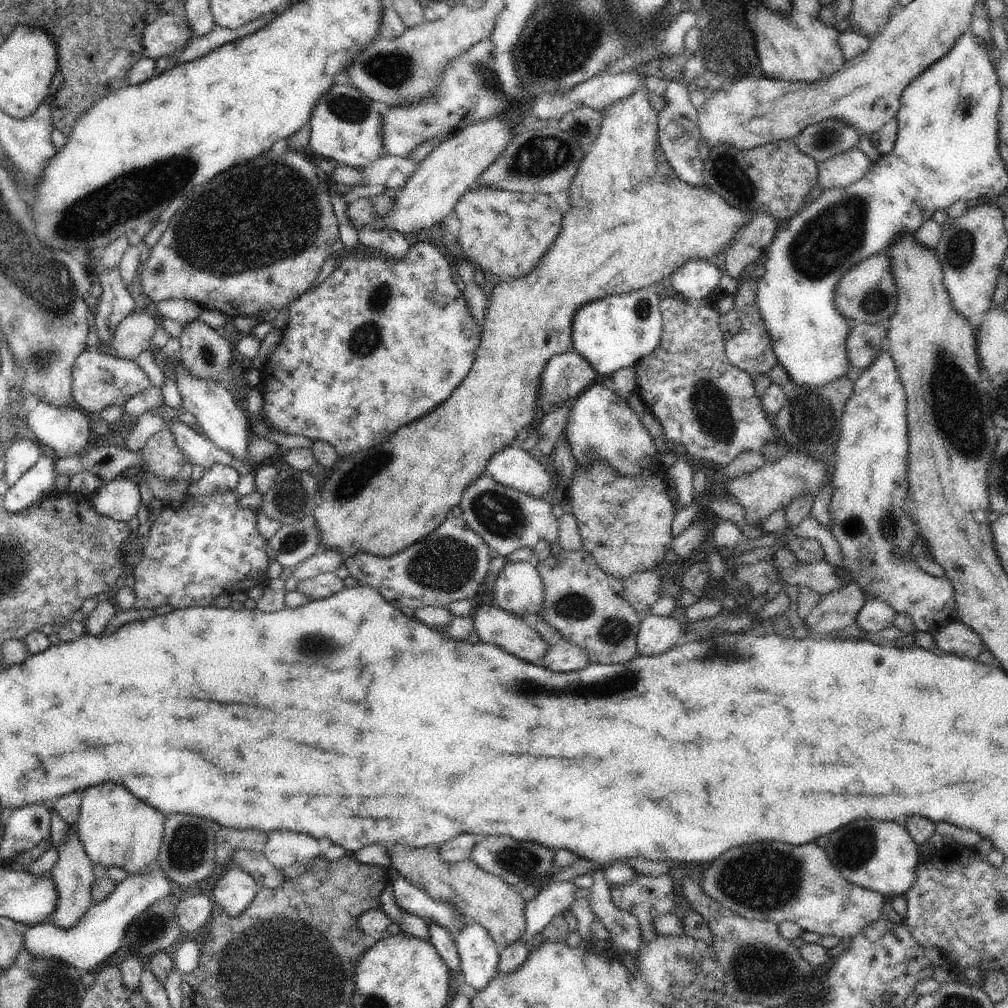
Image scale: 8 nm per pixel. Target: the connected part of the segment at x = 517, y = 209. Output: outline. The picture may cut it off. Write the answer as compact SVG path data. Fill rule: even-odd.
M490 185L465 192L454 209L461 222L459 244L467 260L481 266L488 274L507 280L532 272L554 242L563 217L550 195L503 191Z

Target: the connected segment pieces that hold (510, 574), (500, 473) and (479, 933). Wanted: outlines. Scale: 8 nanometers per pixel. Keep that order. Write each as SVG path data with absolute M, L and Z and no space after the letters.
M505 561L494 584L494 604L519 616L536 615L539 618L543 605L544 585L532 562Z
M519 443L510 444L492 455L486 473L498 484L533 497L540 497L552 485L549 472Z
M468 921L454 937L460 959L461 983L473 986L477 991L483 989L498 970L500 949L490 933L476 922Z

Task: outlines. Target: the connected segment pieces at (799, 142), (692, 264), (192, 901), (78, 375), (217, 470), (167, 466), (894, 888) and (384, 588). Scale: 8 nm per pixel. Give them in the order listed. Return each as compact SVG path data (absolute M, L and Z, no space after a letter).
M828 119L806 127L794 139L795 145L816 163L858 145L859 133L844 121Z
M698 259L685 262L667 279L667 286L691 303L704 302L719 285L723 273L714 263Z
M198 890L190 893L185 900L178 901L173 909L182 934L189 937L208 925L213 904L213 900Z
M84 349L72 367L71 393L77 406L88 416L104 410L107 406L123 407L133 396L152 386L148 374L136 363L128 359L113 357L104 353Z
M213 464L206 474L190 484L187 494L190 496L206 496L212 493L225 493L236 489L240 473L228 464Z
M164 428L153 434L141 450L144 468L157 476L174 479L185 462L185 456L180 452L171 430Z
M856 820L830 834L826 846L829 861L840 874L858 886L880 892L886 898L903 895L916 880L919 865L917 842L896 822Z
M447 516L428 536L411 544L398 554L381 557L370 553L356 553L345 560L349 576L356 578L359 585L368 585L398 610L412 608L420 610L426 606L442 606L458 600L473 599L478 588L484 586L487 576L488 544L472 530L461 517Z

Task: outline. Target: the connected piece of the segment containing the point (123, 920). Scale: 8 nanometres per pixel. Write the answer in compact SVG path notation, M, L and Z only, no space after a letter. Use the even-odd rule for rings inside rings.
M158 866L149 875L128 875L105 901L92 905L74 928L64 930L46 921L28 929L25 932L25 949L33 959L57 960L84 972L95 972L108 956L128 942L125 937L134 919L174 889Z

